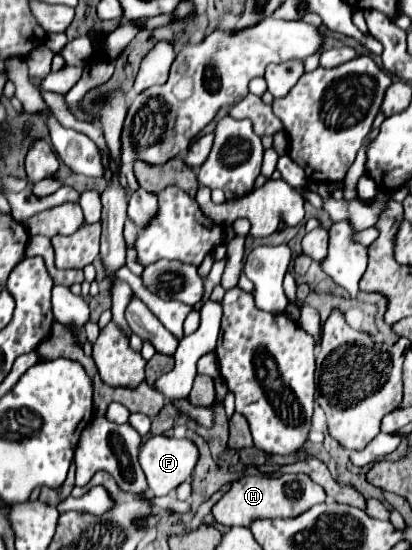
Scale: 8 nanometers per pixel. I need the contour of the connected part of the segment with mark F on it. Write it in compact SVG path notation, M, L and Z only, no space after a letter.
M151 435L139 451L139 463L141 469L147 477L149 489L155 497L163 497L169 495L171 491L175 491L175 487L179 483L183 483L185 479L189 479L195 463L199 459L199 451L195 447L193 441L189 439L175 439L175 437L167 437L167 435Z

